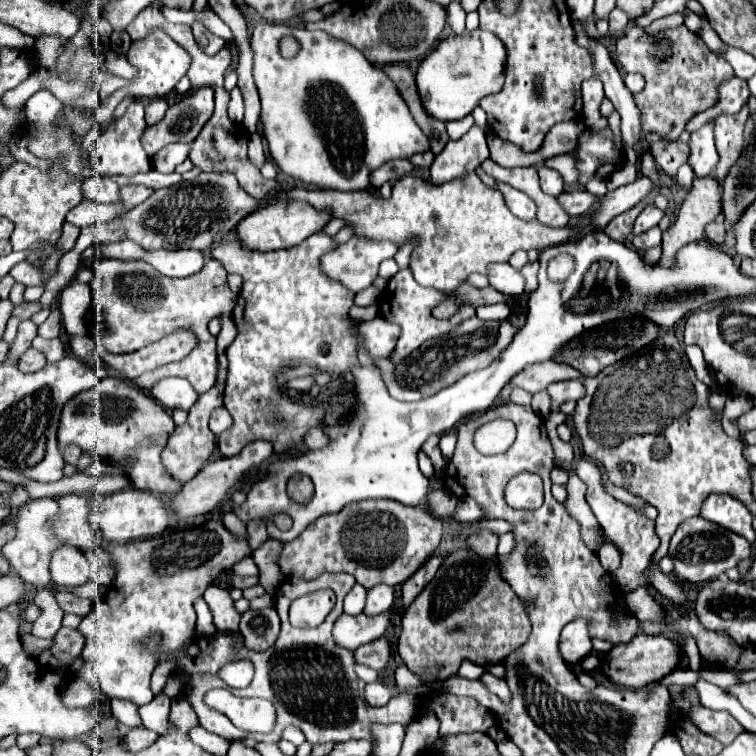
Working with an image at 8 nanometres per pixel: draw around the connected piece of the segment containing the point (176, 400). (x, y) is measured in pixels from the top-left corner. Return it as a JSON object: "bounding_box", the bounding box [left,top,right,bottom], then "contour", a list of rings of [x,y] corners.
{"bounding_box":[148,378,198,410],"contour":[[[162,378],[148,390],[148,394],[152,394],[160,406],[180,410],[190,410],[198,400],[198,394],[194,388],[190,388],[190,382],[182,378]]]}

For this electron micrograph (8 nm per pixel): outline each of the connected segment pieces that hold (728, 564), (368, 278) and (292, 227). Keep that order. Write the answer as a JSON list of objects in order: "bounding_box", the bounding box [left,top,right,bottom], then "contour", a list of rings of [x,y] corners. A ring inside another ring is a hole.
[{"bounding_box":[668,516,752,584],"contour":[[[700,516],[684,520],[676,534],[670,540],[668,556],[674,562],[674,572],[678,578],[684,578],[686,582],[700,584],[714,580],[718,574],[722,574],[728,568],[736,568],[740,560],[752,556],[752,546],[738,534],[724,530],[716,524],[710,524],[708,520],[702,520]]]},{"bounding_box":[320,238,398,294],"contour":[[[350,238],[334,252],[326,252],[320,260],[320,268],[326,276],[338,280],[350,292],[356,294],[376,280],[380,262],[392,258],[396,250],[398,248],[388,240],[376,242],[376,240]]]},{"bounding_box":[234,202,330,252],"contour":[[[274,202],[270,206],[264,206],[260,210],[252,212],[250,216],[246,216],[242,220],[242,224],[238,224],[234,228],[234,234],[236,234],[236,240],[244,248],[248,248],[248,250],[272,252],[272,250],[292,248],[292,246],[300,244],[308,236],[320,232],[322,226],[328,220],[330,220],[330,216],[326,216],[326,212],[318,212],[316,208],[310,208],[310,204],[300,204],[300,202]]]}]

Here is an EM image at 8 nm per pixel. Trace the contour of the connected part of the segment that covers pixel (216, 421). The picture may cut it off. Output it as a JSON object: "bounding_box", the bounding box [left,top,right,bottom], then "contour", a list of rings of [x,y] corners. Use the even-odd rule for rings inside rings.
{"bounding_box":[212,408,232,436],"contour":[[[216,408],[216,410],[212,410],[212,432],[218,436],[218,434],[222,434],[226,428],[230,428],[230,424],[232,424],[232,418],[230,418],[230,414],[228,414],[228,410],[226,408]]]}

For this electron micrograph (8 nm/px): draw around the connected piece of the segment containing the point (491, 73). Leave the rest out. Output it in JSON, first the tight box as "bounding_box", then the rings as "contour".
{"bounding_box":[416,30,506,122],"contour":[[[476,30],[472,36],[450,36],[442,40],[418,66],[416,88],[428,116],[450,122],[468,116],[482,96],[502,90],[506,50],[490,32]]]}

